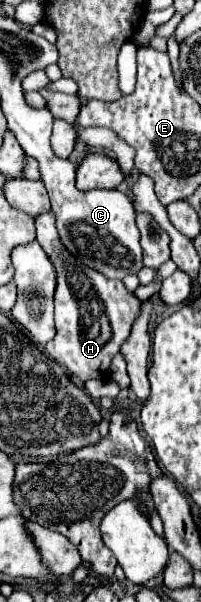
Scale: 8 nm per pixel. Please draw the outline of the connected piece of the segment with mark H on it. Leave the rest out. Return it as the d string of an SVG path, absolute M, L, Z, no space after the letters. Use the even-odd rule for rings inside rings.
M43 213L35 219L37 241L49 253L57 269L57 293L55 293L55 327L57 335L47 343L47 355L59 365L65 365L69 373L83 383L107 375L111 359L119 353L121 345L131 335L135 319L141 315L143 301L129 293L123 281L113 281L85 269L59 241L53 213ZM83 267L83 269L81 269Z

